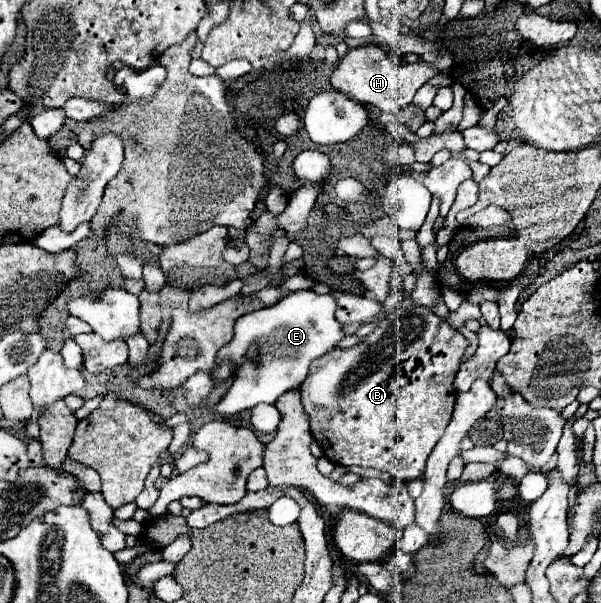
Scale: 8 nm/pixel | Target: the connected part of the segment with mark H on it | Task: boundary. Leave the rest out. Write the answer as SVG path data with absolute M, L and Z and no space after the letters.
M358 46L346 52L346 56L340 60L340 64L334 68L330 76L330 84L334 90L342 92L350 100L356 100L360 104L372 104L384 114L396 114L404 110L420 86L424 86L438 70L434 70L424 60L416 64L396 64L388 56L384 56L380 46Z

